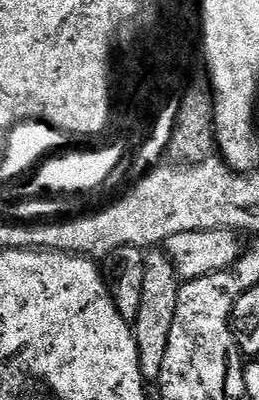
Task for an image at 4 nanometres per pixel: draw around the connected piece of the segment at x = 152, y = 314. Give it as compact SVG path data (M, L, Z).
M159 247L148 248L145 253L145 280L141 286L141 311L137 311L137 319L133 323L139 352L139 366L143 372L144 382L158 382L161 375L165 347L169 347L169 327L173 327L173 315L177 315L177 295L180 284L181 279L166 252Z

